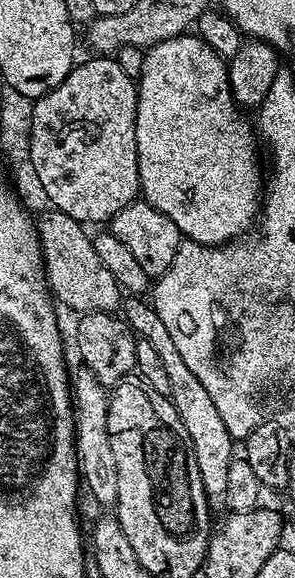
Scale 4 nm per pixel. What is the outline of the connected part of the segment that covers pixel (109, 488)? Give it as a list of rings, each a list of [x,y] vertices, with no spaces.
[[[81,368],[78,369],[78,374],[75,374],[71,380],[71,397],[73,400],[73,430],[77,440],[77,467],[79,469],[79,478],[83,483],[84,489],[85,486],[89,489],[89,494],[98,502],[101,506],[109,506],[109,508],[116,507],[117,497],[119,496],[119,471],[115,469],[115,455],[111,452],[111,436],[107,432],[107,412],[109,411],[109,395],[110,391],[106,387],[102,386],[101,381],[87,369]]]

